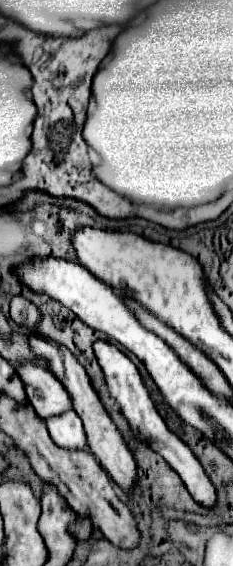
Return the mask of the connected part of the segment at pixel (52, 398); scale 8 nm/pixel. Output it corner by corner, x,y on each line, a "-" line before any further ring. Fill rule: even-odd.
26,365
20,367
16,373
24,381
28,401
42,419
62,415
72,409
72,397
48,369

